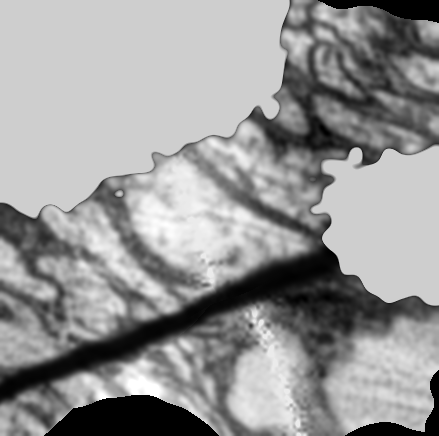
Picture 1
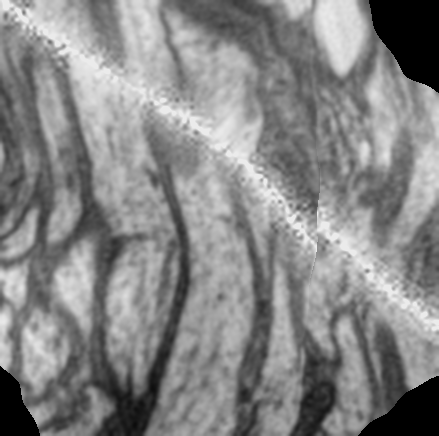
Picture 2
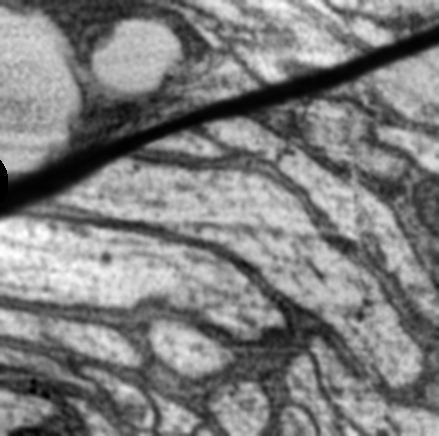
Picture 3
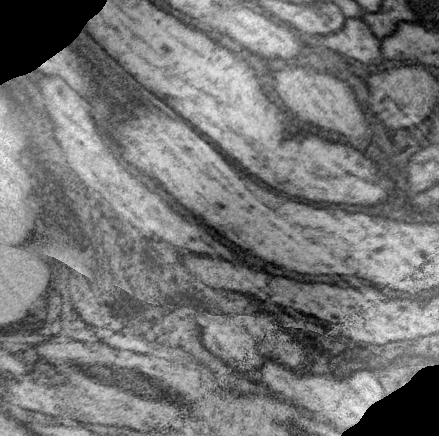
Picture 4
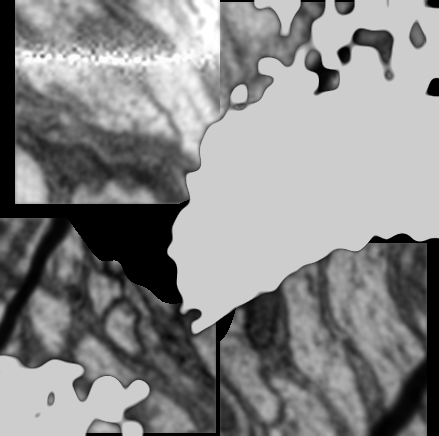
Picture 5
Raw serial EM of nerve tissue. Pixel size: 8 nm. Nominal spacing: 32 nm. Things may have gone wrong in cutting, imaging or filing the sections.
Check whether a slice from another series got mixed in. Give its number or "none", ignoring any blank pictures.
none

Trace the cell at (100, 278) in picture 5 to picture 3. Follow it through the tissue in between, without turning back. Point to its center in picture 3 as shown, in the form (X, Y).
(174, 420)

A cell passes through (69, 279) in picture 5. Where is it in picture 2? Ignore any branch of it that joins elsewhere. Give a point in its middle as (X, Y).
(45, 344)

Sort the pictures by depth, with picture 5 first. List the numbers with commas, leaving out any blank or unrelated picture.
5, 2, 1, 4, 3

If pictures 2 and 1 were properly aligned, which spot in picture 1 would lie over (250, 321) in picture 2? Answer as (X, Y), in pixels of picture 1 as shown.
(142, 230)

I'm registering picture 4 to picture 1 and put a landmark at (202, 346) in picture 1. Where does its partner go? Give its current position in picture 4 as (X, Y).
(66, 318)

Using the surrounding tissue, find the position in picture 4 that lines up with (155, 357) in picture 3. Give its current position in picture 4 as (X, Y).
(295, 63)

